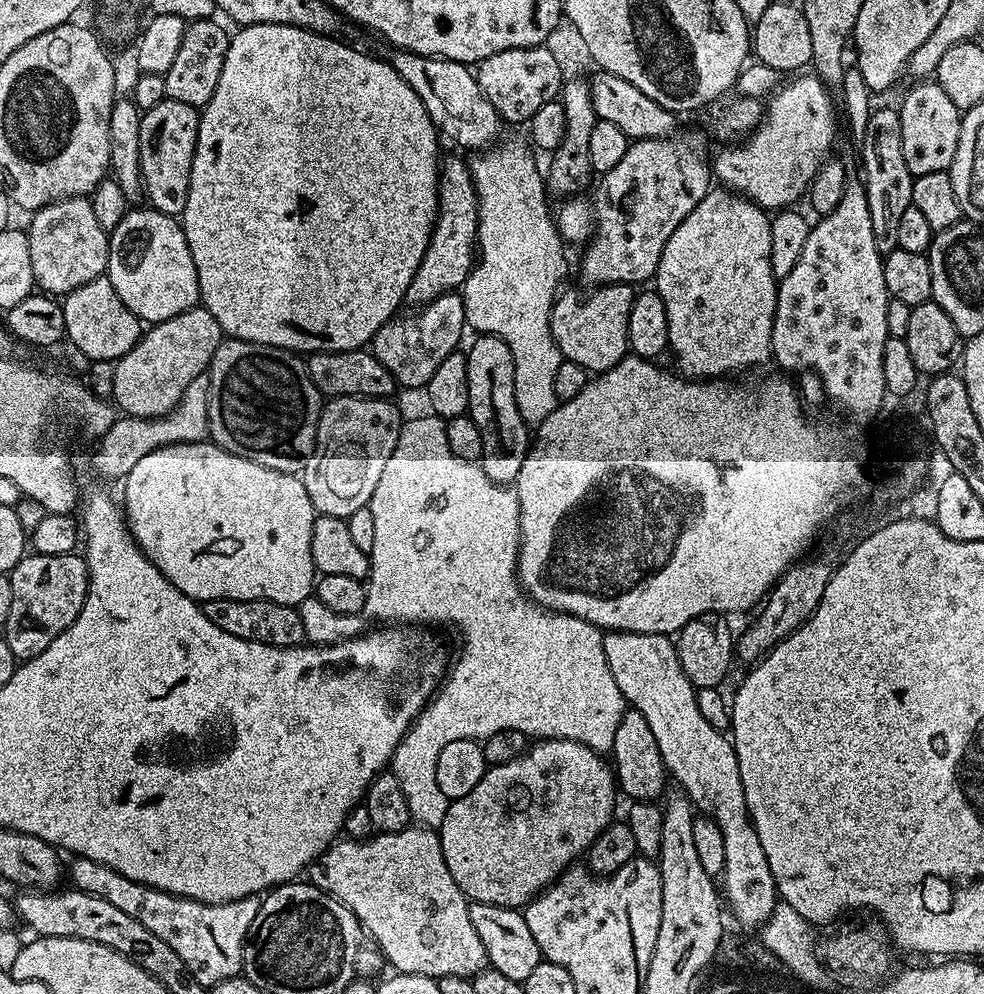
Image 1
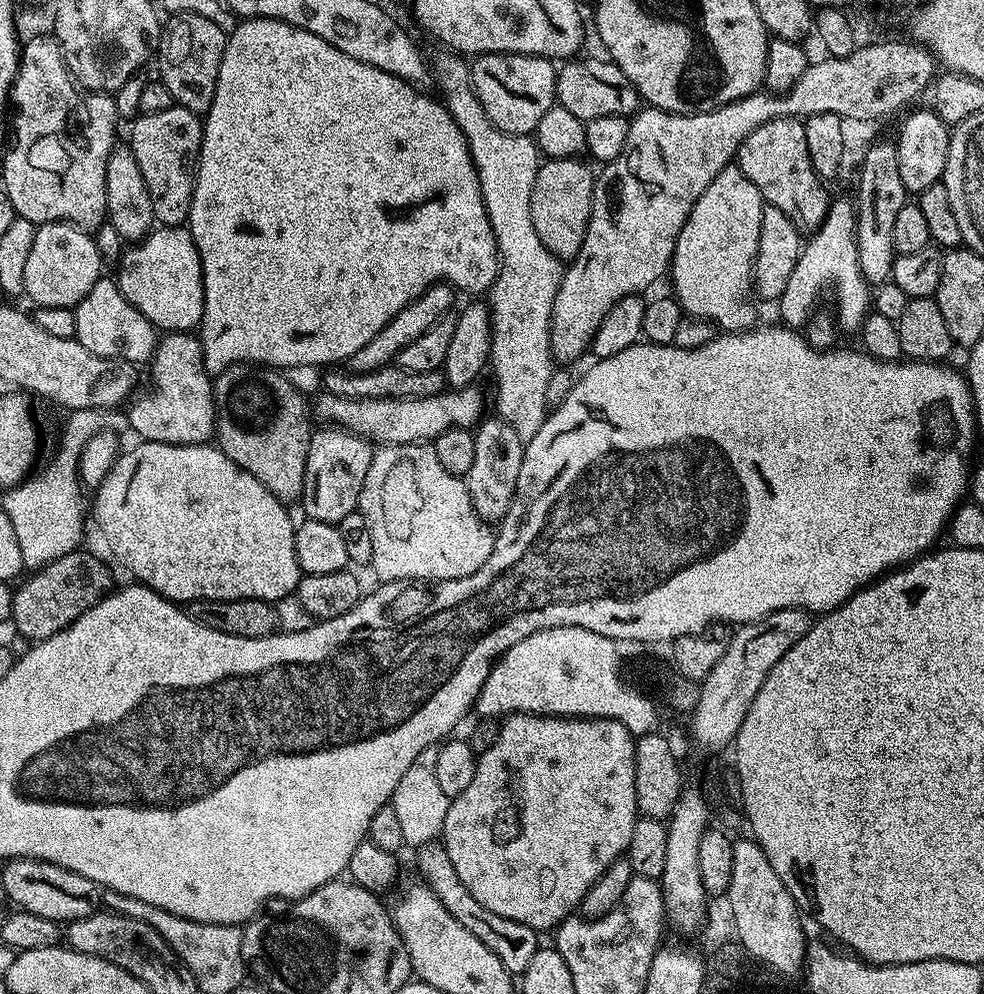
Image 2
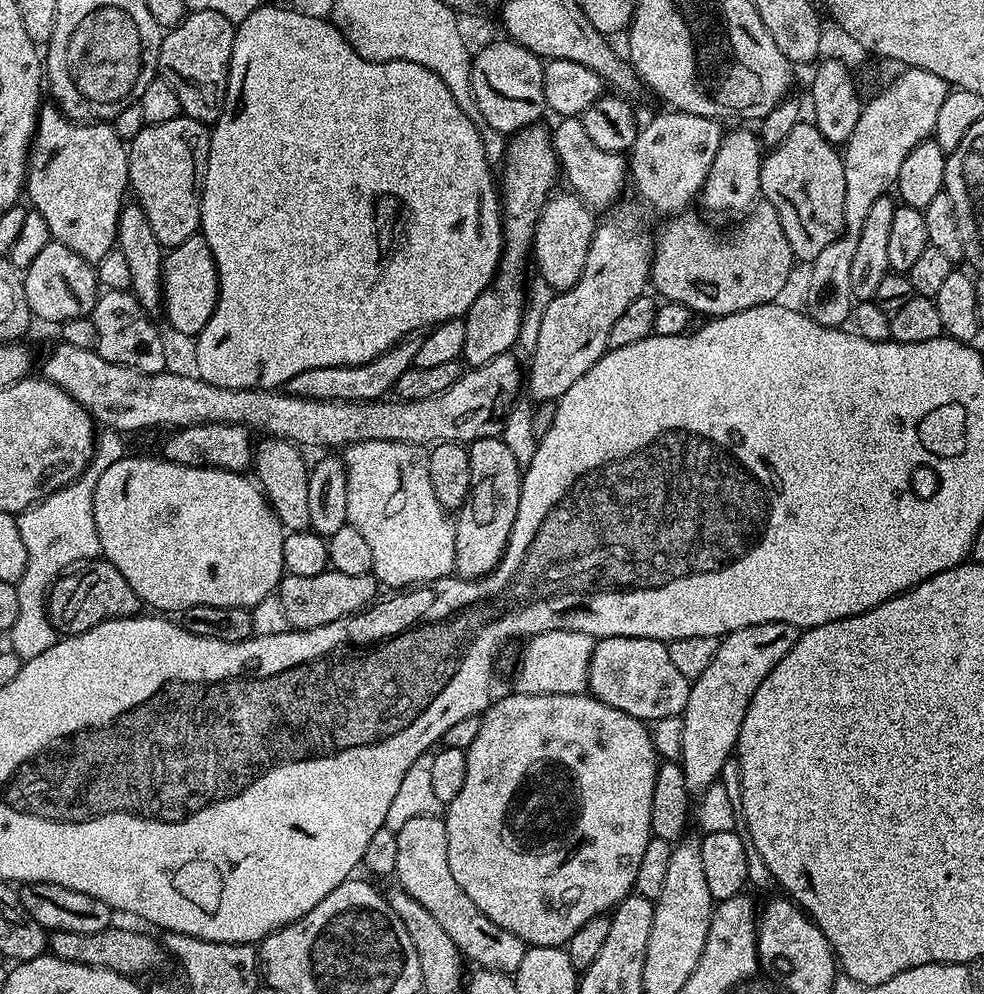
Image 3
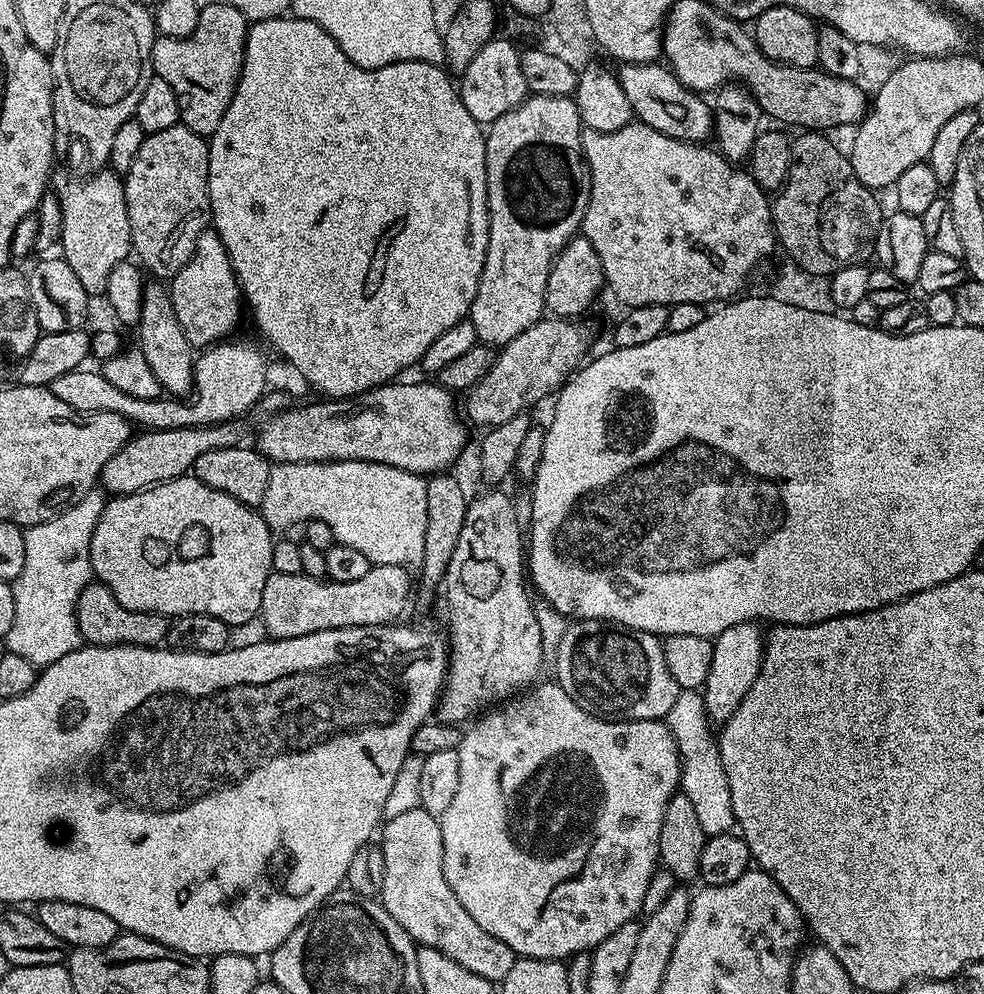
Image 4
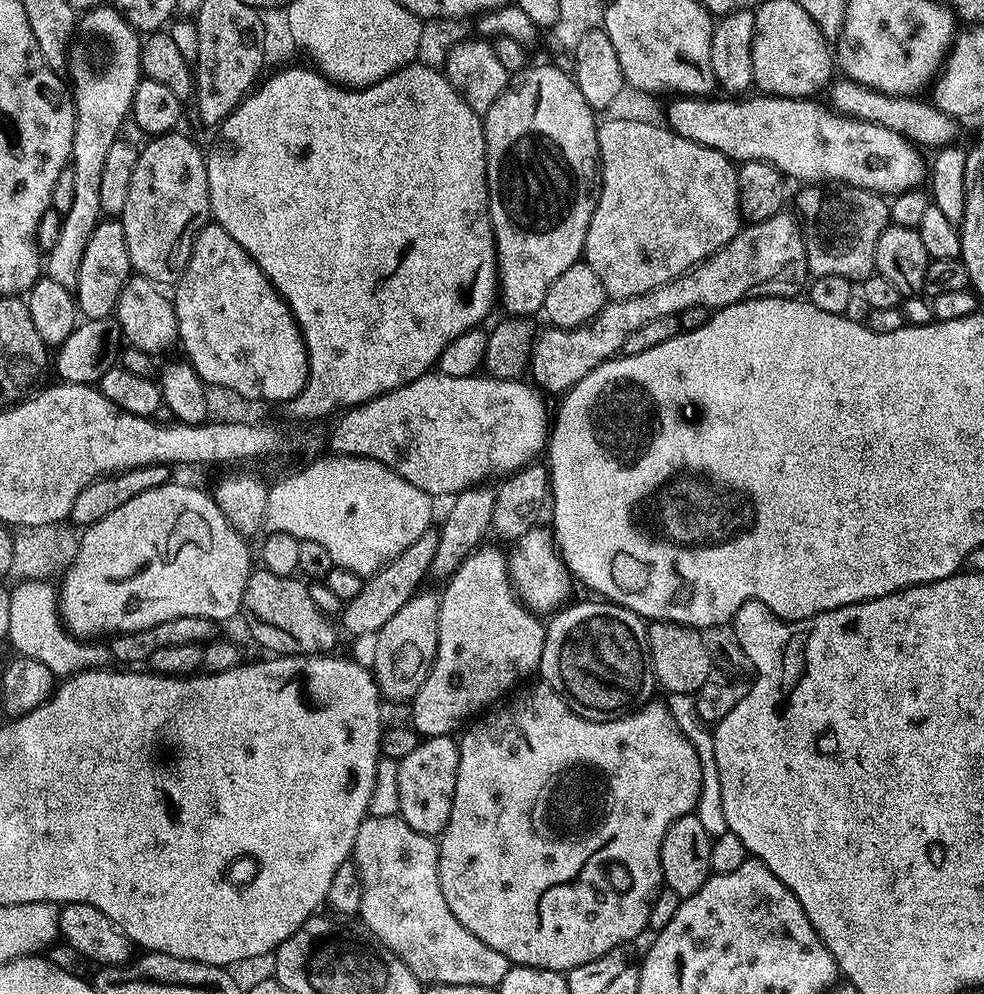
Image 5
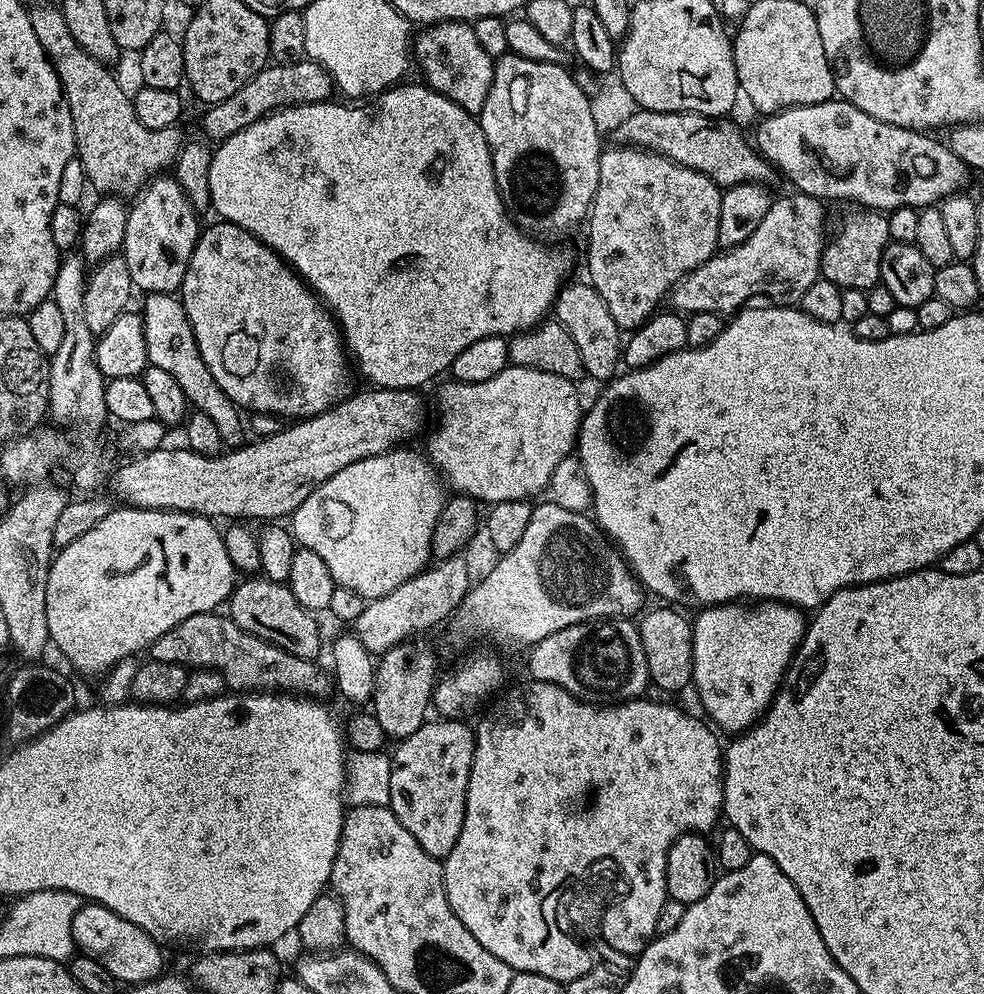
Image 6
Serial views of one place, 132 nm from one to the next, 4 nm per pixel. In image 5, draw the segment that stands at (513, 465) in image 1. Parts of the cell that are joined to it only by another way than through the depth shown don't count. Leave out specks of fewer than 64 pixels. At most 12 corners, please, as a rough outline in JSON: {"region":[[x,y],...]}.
{"region":[[485,542],[439,593],[410,701],[452,736],[539,669],[545,625]]}

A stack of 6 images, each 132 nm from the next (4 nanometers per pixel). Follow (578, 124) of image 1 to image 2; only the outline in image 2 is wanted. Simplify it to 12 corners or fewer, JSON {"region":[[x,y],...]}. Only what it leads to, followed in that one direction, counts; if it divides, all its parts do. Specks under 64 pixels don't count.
{"region":[[545,159],[530,218],[542,246],[575,260],[588,233],[594,172]]}

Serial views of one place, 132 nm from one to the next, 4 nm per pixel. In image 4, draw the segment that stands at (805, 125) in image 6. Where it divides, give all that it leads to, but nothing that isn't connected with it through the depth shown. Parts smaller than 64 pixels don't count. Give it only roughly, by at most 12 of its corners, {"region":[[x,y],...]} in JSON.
{"region":[[660,62],[621,63],[633,117],[675,140],[713,135],[712,110]]}

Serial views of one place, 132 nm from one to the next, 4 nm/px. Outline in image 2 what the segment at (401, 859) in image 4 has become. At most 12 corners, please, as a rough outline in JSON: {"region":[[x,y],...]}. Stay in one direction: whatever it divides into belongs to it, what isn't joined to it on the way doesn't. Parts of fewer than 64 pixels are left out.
{"region":[[443,843],[415,855],[423,883],[508,972],[523,974],[538,933],[486,910]]}

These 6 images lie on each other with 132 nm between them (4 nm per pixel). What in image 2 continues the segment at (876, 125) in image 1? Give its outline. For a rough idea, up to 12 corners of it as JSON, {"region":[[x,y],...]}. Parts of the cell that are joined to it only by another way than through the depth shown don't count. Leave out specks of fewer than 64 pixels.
{"region":[[895,143],[864,152],[856,188],[858,262],[892,275],[894,221],[909,199]]}

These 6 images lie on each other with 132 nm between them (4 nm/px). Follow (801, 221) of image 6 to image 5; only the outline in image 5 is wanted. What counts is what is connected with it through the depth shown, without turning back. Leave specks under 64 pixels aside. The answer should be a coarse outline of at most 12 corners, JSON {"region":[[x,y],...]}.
{"region":[[795,215],[749,223],[646,294],[545,327],[531,383],[563,394],[653,318],[795,297],[809,276]]}

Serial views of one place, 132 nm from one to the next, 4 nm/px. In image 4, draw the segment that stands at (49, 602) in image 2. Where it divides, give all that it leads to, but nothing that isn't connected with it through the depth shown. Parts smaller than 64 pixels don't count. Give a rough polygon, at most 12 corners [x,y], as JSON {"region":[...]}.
{"region":[[105,584],[78,594],[85,645],[155,648],[169,617],[126,610]]}

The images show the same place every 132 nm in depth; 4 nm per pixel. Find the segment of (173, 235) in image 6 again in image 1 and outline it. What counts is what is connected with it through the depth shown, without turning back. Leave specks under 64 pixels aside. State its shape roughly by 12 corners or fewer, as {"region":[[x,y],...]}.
{"region":[[167,98],[140,117],[151,207],[186,210],[197,109]]}

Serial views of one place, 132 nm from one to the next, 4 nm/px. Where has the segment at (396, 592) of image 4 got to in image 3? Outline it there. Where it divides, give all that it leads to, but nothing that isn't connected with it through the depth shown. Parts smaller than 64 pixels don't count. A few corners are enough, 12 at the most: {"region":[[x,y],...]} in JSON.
{"region":[[372,574],[285,575],[278,607],[289,629],[345,620],[377,599]]}

